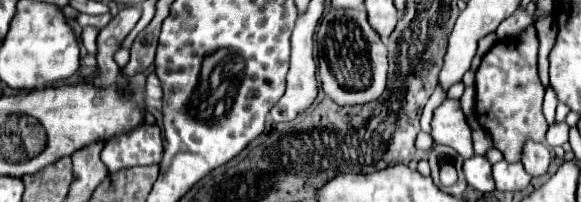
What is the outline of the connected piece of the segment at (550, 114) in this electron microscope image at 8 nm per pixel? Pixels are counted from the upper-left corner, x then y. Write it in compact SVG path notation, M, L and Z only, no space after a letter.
M548 88L548 90L546 90L546 96L544 96L544 116L546 116L546 122L548 122L550 126L556 124L556 116L554 116L556 104L558 104L556 94L552 92L552 88Z

